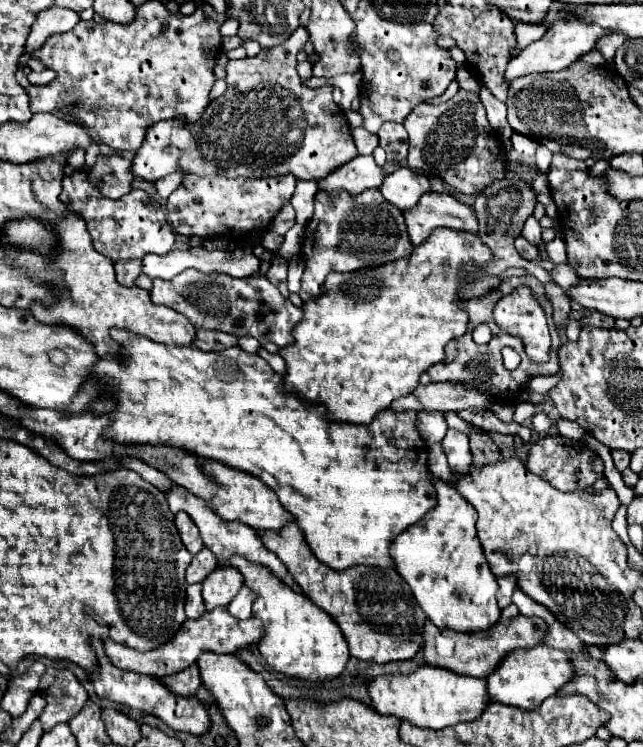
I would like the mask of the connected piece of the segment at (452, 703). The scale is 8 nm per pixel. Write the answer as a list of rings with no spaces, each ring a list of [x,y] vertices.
[[[421,666],[411,674],[393,674],[379,676],[369,682],[369,694],[373,700],[373,708],[385,716],[397,716],[399,720],[407,720],[417,728],[433,728],[441,730],[459,722],[473,722],[483,714],[487,704],[487,680],[459,676],[451,670]]]

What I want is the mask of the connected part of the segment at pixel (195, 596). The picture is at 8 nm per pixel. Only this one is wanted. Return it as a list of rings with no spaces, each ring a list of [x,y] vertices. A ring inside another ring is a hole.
[[[193,584],[193,586],[187,588],[187,602],[185,602],[185,614],[187,614],[187,618],[199,618],[205,612],[201,590],[203,588],[199,584]]]

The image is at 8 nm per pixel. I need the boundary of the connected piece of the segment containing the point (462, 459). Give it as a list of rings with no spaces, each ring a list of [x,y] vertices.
[[[449,428],[447,436],[443,438],[441,444],[449,458],[449,468],[459,476],[467,476],[471,470],[471,464],[473,464],[471,450],[469,450],[469,438],[465,434]]]

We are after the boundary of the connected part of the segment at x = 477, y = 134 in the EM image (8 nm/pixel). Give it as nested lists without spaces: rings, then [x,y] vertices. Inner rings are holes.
[[[459,88],[447,102],[419,104],[403,126],[409,132],[409,168],[437,176],[463,194],[479,194],[487,184],[507,174],[505,148],[497,142],[477,92]]]

